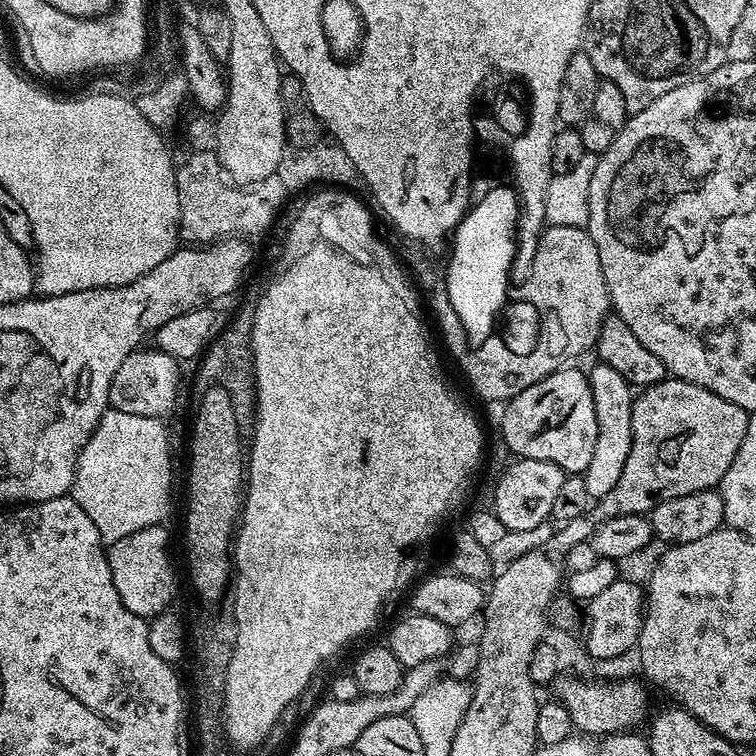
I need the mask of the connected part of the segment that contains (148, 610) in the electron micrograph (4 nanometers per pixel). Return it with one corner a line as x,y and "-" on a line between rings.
155,524
149,528
138,530
121,540
111,541
107,549
108,565
110,574
114,578
114,590
118,590
118,598
134,614
145,618
156,616
159,612
165,611
168,604
176,596
176,572
172,569
172,560
168,557
168,532
164,524

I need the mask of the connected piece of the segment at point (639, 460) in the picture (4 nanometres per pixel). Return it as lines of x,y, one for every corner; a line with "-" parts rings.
665,378
662,382
643,389
632,402
630,458
626,458
626,467
622,469
614,490
599,497
598,508
600,504
605,517
643,516
670,498
682,498
695,492
715,489
726,470
730,470
730,462
734,462
734,454
738,454
742,438
746,438
749,415
742,406
734,406
734,402
726,402
726,398
718,398
718,394
685,380

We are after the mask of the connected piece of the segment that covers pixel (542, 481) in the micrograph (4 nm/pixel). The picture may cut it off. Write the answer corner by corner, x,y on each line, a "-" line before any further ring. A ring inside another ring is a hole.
516,458
511,462
513,464
501,474
500,481
492,492
490,507
498,514
502,526
506,526
509,533
532,532
544,523
549,523
556,495
566,474
554,466
554,462
542,462
538,458

